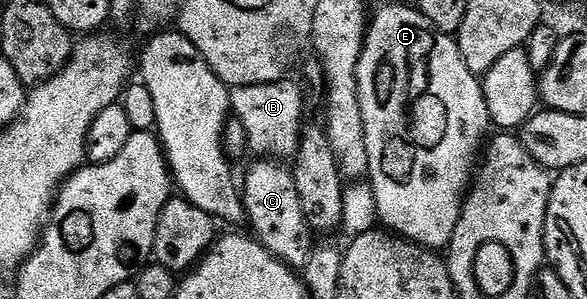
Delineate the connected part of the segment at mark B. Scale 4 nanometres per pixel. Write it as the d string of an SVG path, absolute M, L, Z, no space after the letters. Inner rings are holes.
M291 80L282 82L274 82L273 84L257 84L256 86L236 86L231 90L231 114L242 124L247 133L248 147L253 151L256 150L256 155L270 156L275 160L283 160L294 155L299 149L299 135L305 125L303 119L303 110L305 111L305 94L302 89L291 83Z

